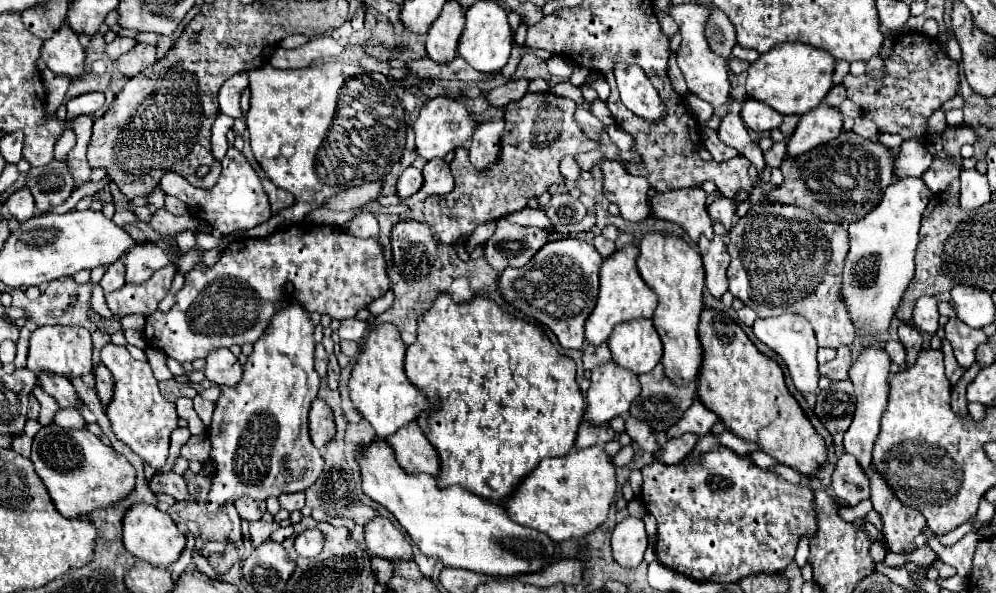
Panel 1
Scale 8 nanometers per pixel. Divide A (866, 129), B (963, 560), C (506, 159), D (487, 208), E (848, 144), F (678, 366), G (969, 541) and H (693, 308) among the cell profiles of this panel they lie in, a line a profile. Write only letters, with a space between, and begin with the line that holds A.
A
B G
C D
E
F H

